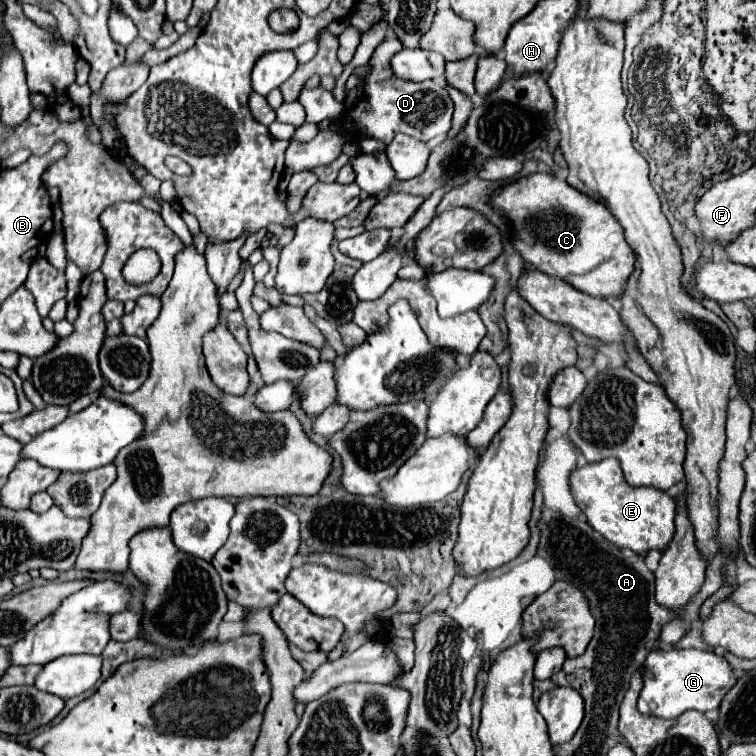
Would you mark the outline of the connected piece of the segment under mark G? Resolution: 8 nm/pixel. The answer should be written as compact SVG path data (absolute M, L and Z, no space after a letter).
M652 650L644 662L644 688L638 698L638 710L642 714L658 718L676 718L686 710L708 712L718 708L728 690L736 684L736 676L726 658L708 650L680 650L670 652Z

